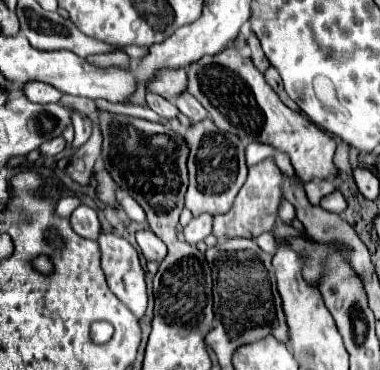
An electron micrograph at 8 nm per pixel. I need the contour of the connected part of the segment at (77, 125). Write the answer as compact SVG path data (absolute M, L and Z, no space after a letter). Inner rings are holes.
M72 110L72 122L74 122L74 130L76 130L76 138L74 138L74 148L82 146L90 136L92 136L92 124L94 120L90 116L82 116L76 110Z

